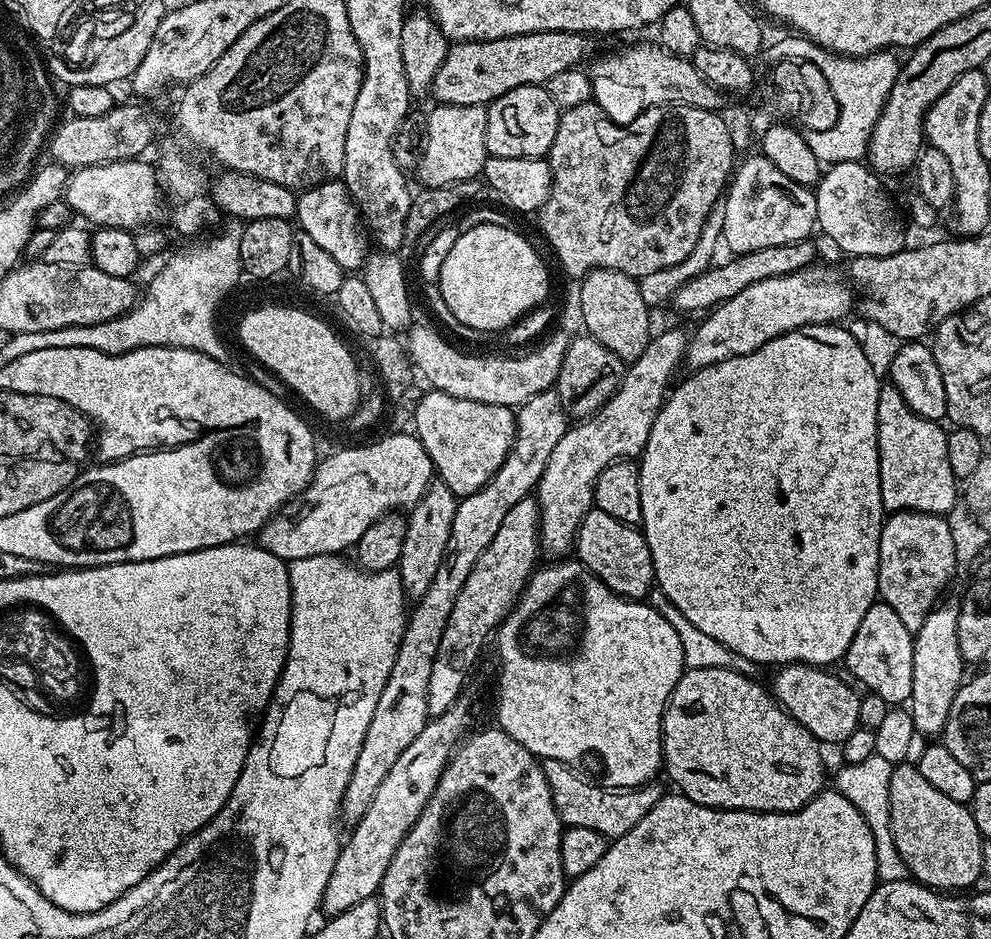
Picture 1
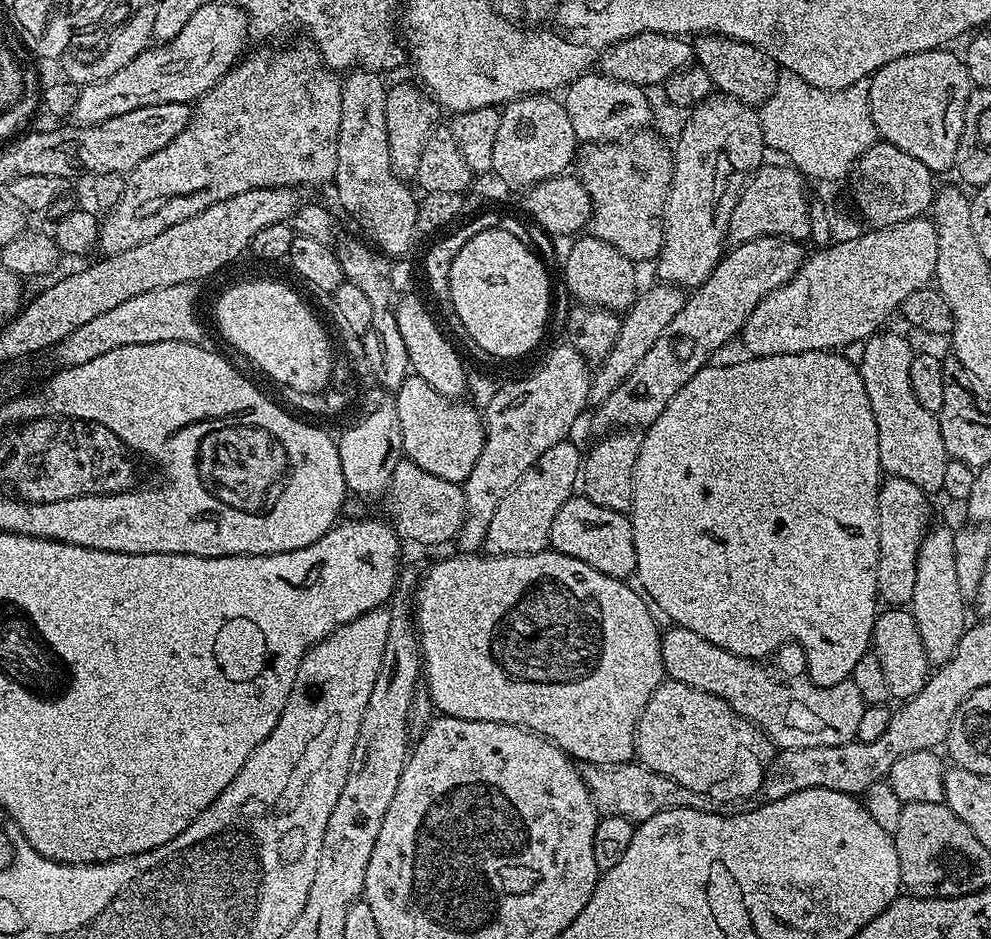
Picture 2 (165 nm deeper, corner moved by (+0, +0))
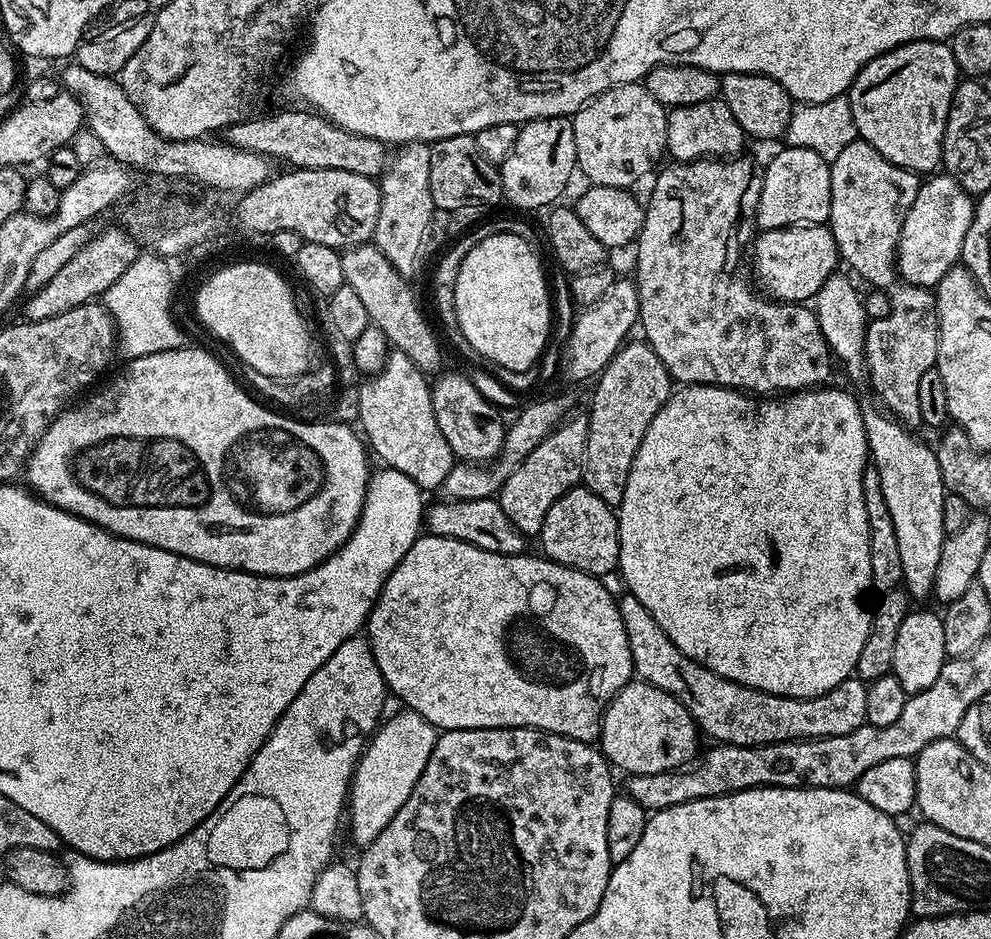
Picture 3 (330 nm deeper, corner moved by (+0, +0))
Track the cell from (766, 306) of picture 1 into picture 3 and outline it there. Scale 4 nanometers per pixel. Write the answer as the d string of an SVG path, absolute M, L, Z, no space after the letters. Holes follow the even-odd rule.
M932 174L921 183L900 231L898 272L907 283L932 290L951 268L957 267L973 207L973 197L952 176Z

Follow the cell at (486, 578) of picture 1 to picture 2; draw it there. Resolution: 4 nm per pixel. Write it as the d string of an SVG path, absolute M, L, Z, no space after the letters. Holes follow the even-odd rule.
M566 439L550 446L550 450L546 450L546 454L542 454L542 458L538 458L538 462L534 462L534 466L530 466L530 470L526 470L522 478L518 478L510 494L506 494L506 498L498 502L498 510L494 510L494 518L490 518L490 530L486 530L486 538L482 545L487 555L538 554L549 547L548 539L550 538L550 526L554 526L554 514L558 514L560 507L577 491L578 477L582 472L582 448L580 452L579 446L572 443L571 439Z

